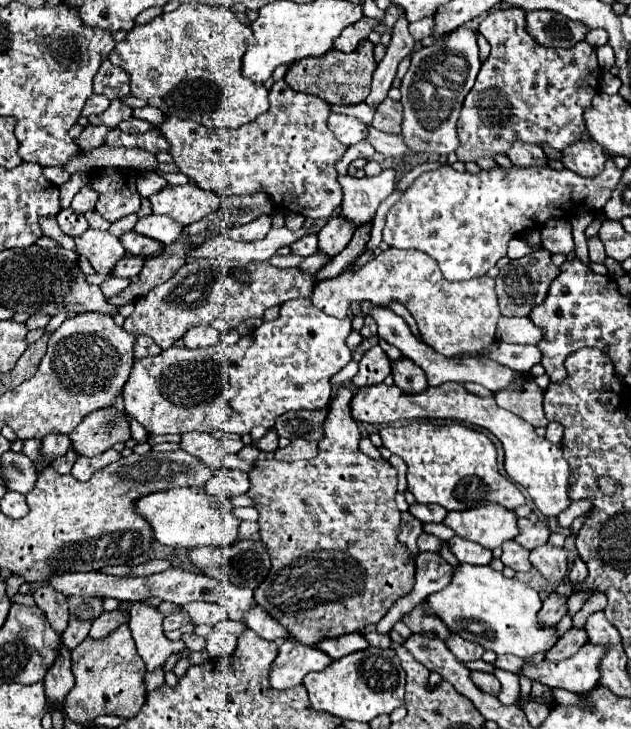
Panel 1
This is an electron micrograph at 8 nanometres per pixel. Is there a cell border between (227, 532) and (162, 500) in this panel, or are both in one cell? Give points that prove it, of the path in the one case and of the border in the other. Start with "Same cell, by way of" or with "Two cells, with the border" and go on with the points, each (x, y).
Same cell, by way of (208, 525)

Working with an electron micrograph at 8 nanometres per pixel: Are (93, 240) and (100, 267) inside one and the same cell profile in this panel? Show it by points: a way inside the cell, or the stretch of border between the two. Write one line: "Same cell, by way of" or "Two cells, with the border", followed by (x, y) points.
Same cell, by way of (104, 253)

